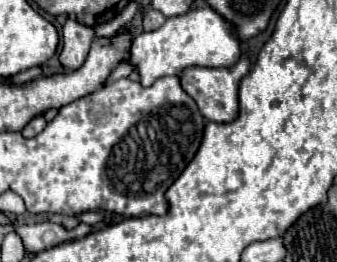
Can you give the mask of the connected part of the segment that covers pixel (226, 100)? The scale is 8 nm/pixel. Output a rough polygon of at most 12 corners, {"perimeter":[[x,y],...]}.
{"perimeter":[[248,54],[230,68],[190,66],[182,88],[206,120],[238,116]]}

